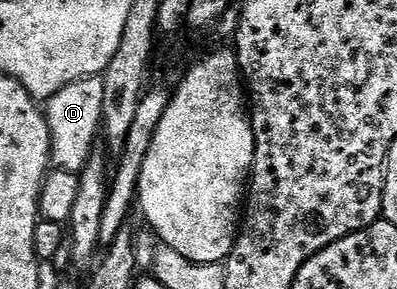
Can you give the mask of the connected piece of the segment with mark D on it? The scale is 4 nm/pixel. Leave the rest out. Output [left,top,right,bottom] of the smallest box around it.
[44,76,104,173]

